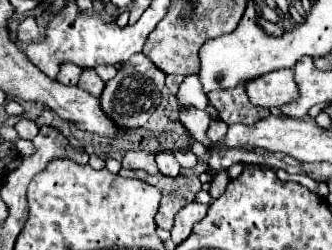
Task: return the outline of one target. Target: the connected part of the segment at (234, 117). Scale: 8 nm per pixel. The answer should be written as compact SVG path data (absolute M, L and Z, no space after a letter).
M238 83L234 89L218 89L208 95L210 103L218 109L220 119L224 123L254 123L266 115L270 115L268 109L254 107L244 91L244 85Z

